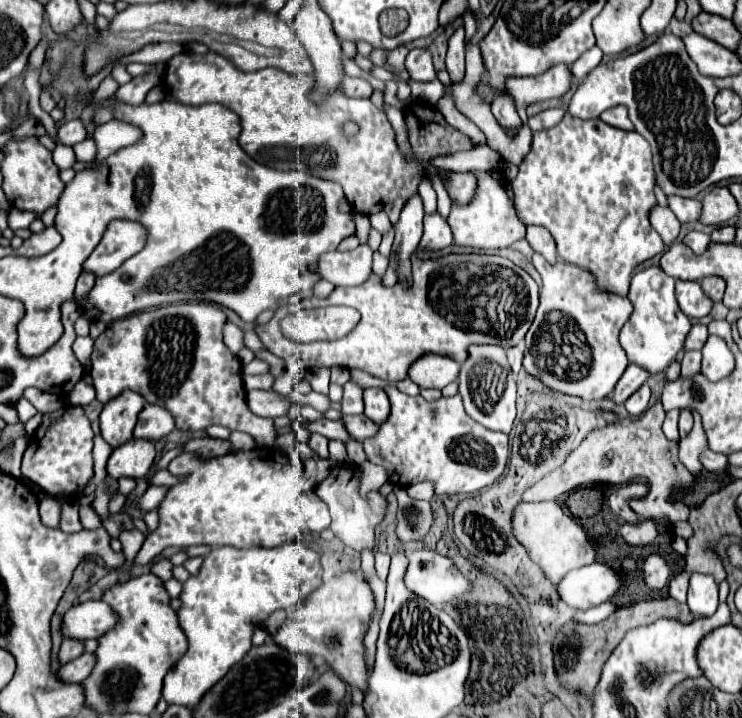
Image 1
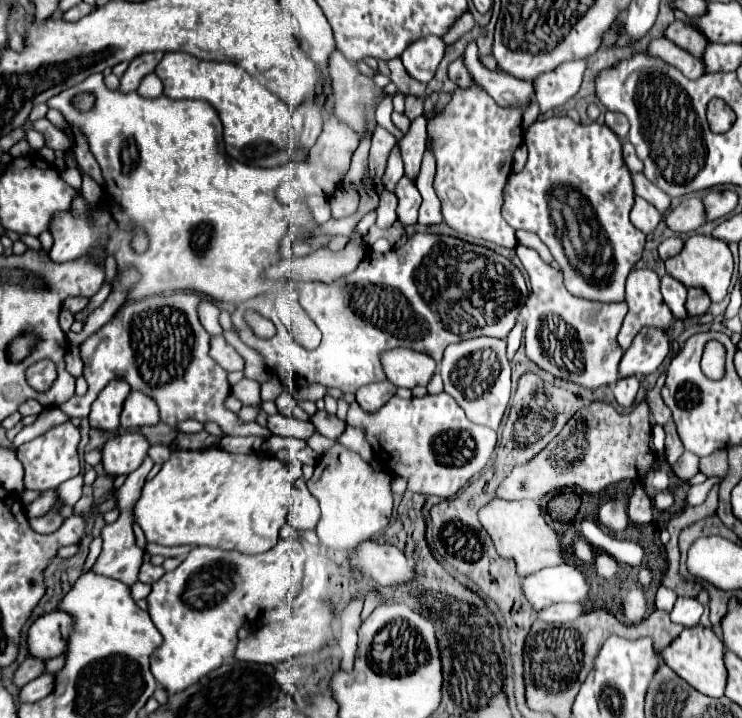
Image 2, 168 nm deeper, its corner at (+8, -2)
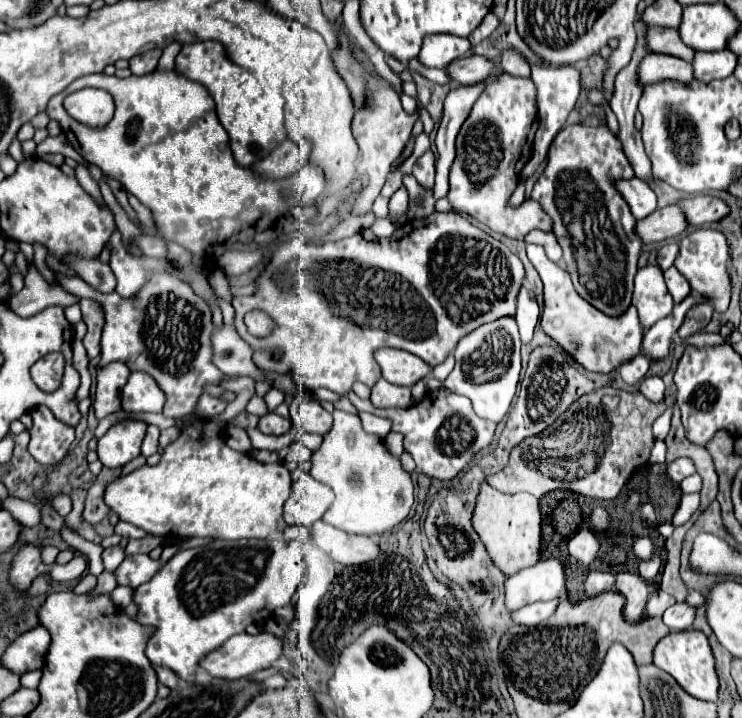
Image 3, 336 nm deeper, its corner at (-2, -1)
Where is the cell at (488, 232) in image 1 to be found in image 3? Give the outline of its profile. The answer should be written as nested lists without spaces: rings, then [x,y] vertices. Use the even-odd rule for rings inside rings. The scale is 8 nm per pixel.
[[[502,73],[500,79],[488,83],[456,137],[456,159],[450,167],[448,191],[452,207],[458,213],[470,215],[492,231],[512,239],[524,239],[524,235],[532,229],[552,231],[550,215],[534,213],[532,217],[514,219],[514,209],[508,207],[508,199],[514,193],[520,171],[526,163],[524,153],[532,153],[538,127],[536,87],[532,79]]]

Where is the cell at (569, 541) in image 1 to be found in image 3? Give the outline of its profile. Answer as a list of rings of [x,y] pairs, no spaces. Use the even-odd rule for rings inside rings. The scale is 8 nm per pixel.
[[[482,483],[480,493],[476,497],[476,507],[472,513],[472,527],[480,535],[492,563],[506,575],[512,571],[520,571],[530,567],[540,559],[540,507],[538,499],[528,493],[514,493],[506,495],[490,485]]]

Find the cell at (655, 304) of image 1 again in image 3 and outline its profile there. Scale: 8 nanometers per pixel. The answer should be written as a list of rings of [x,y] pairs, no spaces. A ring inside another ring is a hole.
[[[646,265],[638,269],[634,279],[634,299],[632,305],[636,305],[640,321],[644,327],[652,327],[658,319],[664,319],[672,311],[672,295],[666,289],[662,269],[656,265]]]

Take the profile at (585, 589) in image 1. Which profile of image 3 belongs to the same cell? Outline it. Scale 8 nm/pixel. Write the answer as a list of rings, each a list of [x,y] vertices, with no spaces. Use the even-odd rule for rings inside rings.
[[[540,559],[536,565],[506,575],[504,605],[506,609],[520,609],[526,603],[556,599],[564,585],[564,567],[558,559]]]

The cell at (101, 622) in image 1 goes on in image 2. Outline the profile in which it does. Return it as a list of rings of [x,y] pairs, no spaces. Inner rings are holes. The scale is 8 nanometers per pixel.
[[[54,610],[40,616],[28,630],[28,650],[38,658],[54,658],[66,652],[74,620],[68,612]]]

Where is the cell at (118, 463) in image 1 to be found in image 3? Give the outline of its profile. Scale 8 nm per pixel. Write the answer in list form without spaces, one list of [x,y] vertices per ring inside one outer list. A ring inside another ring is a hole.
[[[122,421],[106,431],[98,441],[96,453],[104,467],[122,467],[130,459],[140,455],[140,443],[146,435],[146,423],[142,421]]]

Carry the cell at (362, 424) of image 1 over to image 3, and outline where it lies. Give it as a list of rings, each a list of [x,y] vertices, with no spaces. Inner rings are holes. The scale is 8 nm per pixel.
[[[298,393],[290,405],[290,421],[302,433],[324,435],[332,427],[332,415],[310,397],[310,393]]]

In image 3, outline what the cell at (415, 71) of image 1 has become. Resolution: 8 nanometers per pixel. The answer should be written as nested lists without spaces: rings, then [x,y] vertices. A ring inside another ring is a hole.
[[[428,35],[424,37],[424,51],[420,51],[418,59],[426,67],[444,69],[454,59],[466,55],[472,49],[470,41],[458,35]]]

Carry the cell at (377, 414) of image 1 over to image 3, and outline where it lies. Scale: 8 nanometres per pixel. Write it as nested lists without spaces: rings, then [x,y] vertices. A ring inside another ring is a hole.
[[[380,379],[374,387],[372,387],[372,403],[376,407],[402,407],[406,409],[410,405],[410,387],[400,387],[400,385],[392,385],[384,379]]]

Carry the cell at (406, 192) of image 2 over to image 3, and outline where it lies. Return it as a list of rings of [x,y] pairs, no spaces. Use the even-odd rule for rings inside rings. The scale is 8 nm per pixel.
[[[426,151],[422,157],[416,159],[414,163],[414,171],[412,175],[416,177],[416,181],[426,187],[426,189],[432,189],[434,187],[434,175],[436,175],[436,157],[432,151]]]

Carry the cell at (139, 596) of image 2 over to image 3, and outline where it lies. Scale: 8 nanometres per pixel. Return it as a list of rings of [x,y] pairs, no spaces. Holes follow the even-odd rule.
[[[116,587],[114,591],[112,591],[112,603],[116,605],[116,607],[126,607],[126,605],[130,605],[132,603],[132,587]]]

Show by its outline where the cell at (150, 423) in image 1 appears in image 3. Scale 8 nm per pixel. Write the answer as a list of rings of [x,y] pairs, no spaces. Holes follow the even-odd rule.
[[[144,371],[130,373],[128,383],[124,385],[120,399],[122,399],[122,409],[126,409],[126,411],[162,413],[162,407],[166,403],[164,391]]]

